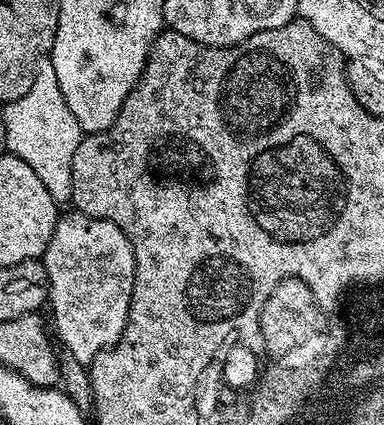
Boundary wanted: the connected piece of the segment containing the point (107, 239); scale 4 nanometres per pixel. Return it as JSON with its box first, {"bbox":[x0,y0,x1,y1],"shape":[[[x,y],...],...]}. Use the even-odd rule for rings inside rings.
{"bbox":[42,211,136,363],"shape":[[[68,211],[61,216],[54,227],[54,235],[46,247],[42,258],[44,275],[48,287],[47,304],[52,305],[52,321],[56,324],[55,336],[60,336],[59,344],[70,350],[76,359],[91,363],[99,353],[111,347],[122,335],[132,302],[136,264],[134,251],[122,235],[122,231],[112,221],[104,217],[91,217],[85,213]]]}

